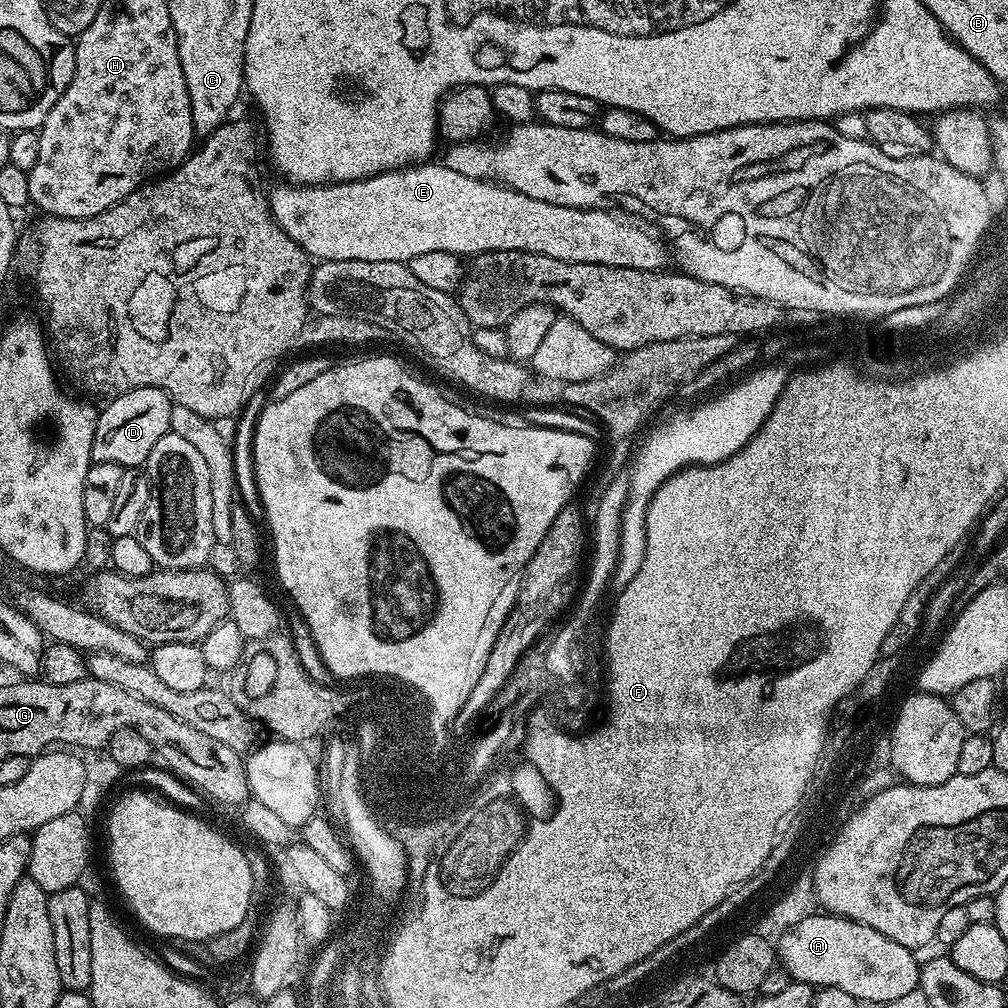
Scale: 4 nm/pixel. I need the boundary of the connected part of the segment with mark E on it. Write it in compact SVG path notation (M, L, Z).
M443 162L432 163L410 164L406 168L395 168L392 172L361 180L347 180L341 184L280 182L273 192L267 193L268 206L280 229L317 261L407 262L418 258L418 254L430 254L434 250L453 252L461 258L471 258L482 252L533 252L546 254L546 258L558 258L562 262L586 262L622 266L626 270L658 272L670 260L665 241L655 231L647 232L644 229L647 227L631 215L617 214L607 208L575 208L542 202L515 192L503 183L466 178L466 174L450 170Z

